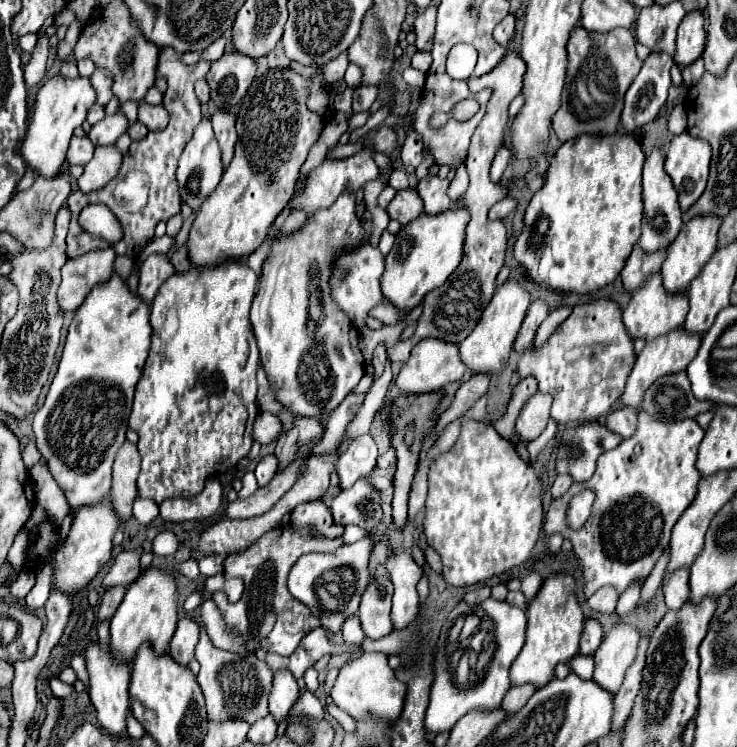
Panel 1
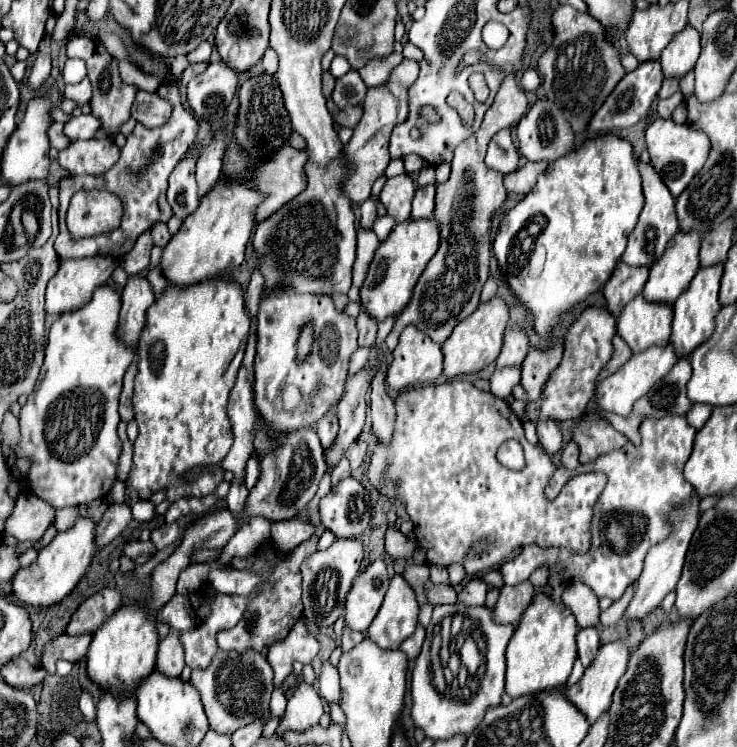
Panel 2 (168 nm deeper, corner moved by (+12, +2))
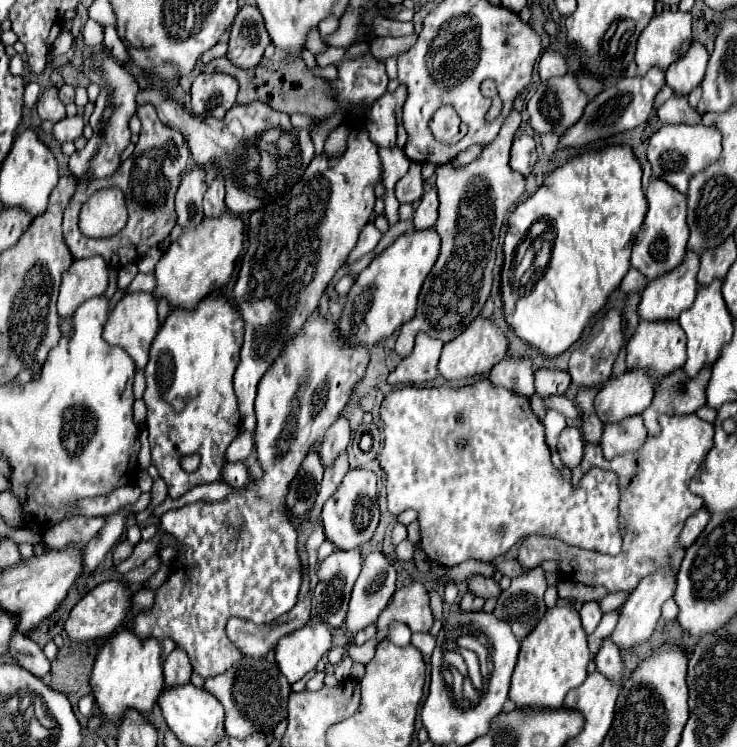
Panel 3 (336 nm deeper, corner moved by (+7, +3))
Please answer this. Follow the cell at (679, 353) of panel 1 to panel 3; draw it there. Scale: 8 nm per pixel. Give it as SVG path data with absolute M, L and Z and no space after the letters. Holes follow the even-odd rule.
M643 370L625 372L623 376L605 382L595 398L595 410L603 424L621 422L641 414L653 400L653 380Z

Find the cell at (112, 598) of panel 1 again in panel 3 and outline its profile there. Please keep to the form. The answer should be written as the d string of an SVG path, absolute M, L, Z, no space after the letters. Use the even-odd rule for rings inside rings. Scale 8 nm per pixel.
M103 582L87 592L71 610L69 618L65 620L65 632L75 642L93 642L95 638L111 634L127 616L129 610L129 590L121 582Z

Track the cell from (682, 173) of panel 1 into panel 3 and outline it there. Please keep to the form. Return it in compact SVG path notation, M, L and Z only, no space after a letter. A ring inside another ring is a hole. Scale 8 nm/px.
M663 124L649 140L647 158L653 168L653 178L665 180L681 194L687 194L687 184L693 174L713 164L721 154L721 132L707 126L689 124Z

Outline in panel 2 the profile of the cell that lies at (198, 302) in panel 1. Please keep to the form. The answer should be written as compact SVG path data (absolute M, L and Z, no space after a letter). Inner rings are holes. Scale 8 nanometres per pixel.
M206 279L204 283L190 287L170 283L148 309L138 343L138 373L132 395L134 419L140 433L134 441L132 469L126 481L126 485L138 493L140 501L150 501L150 495L160 489L168 489L168 501L178 501L186 495L204 497L210 495L210 491L214 491L222 481L222 471L206 473L192 485L184 485L180 479L192 467L220 465L232 447L232 425L226 413L226 403L246 351L248 331L250 319L244 311L242 289L236 281Z

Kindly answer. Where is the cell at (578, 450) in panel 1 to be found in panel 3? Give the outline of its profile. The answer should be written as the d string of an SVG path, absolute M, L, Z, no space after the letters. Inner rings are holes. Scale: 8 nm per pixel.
M633 416L615 424L605 424L601 438L603 456L607 460L613 460L615 456L635 452L645 444L645 440L647 440L647 430L643 426L641 416Z

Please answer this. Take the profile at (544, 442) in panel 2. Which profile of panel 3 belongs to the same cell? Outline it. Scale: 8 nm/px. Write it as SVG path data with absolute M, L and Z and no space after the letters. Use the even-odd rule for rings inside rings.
M567 426L559 436L559 454L563 464L567 468L575 468L583 458L583 450L585 450L585 440L581 430L575 426Z

